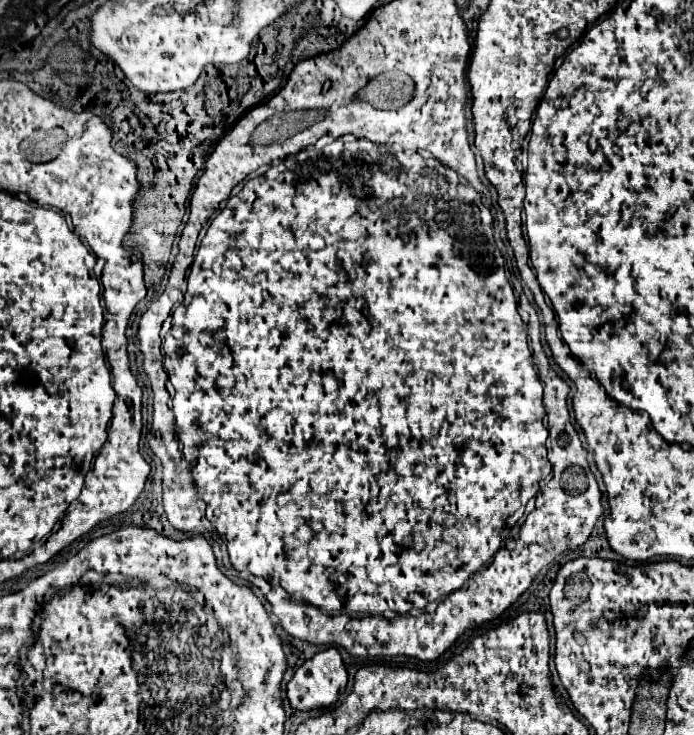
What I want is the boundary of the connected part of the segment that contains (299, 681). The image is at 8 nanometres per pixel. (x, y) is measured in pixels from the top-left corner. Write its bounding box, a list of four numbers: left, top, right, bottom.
[286,647,348,711]

